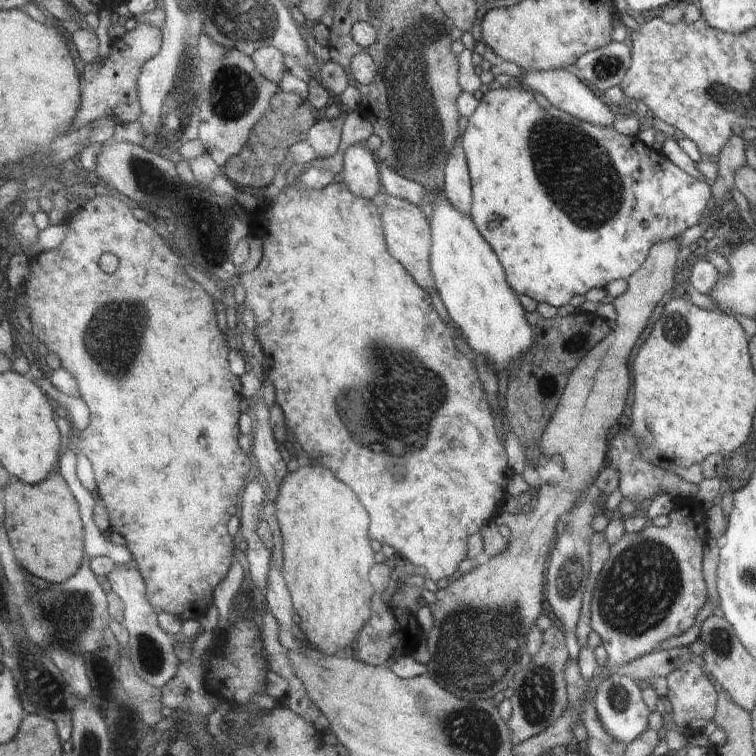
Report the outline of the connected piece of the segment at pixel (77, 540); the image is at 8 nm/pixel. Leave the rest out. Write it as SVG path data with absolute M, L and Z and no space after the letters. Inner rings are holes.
M54 472L46 484L26 484L18 476L11 475L10 488L4 488L2 497L6 500L6 524L10 526L10 538L18 560L34 576L40 576L56 584L74 579L86 560L84 544L84 520L80 514L80 504L70 490L70 484L60 472ZM46 552L46 566L44 566Z

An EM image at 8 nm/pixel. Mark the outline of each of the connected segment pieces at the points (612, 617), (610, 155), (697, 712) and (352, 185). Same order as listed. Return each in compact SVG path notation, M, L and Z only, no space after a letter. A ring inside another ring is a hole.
M677 496L676 498L675 505L668 515L670 517L668 526L656 527L648 523L640 531L635 533L626 532L615 545L609 548L608 559L598 574L591 601L591 628L600 636L602 644L607 650L607 664L596 668L594 676L600 675L603 672L602 668L608 668L608 666L622 667L644 655L660 650L662 644L666 644L666 640L670 640L672 636L686 636L686 632L690 632L690 628L694 628L694 624L698 624L698 616L702 616L702 612L706 612L706 600L710 600L710 584L706 584L706 556L710 556L710 534L708 534L705 520L708 520L710 508L706 508L706 504L699 502L696 497Z
M520 85L494 90L484 88L479 104L474 113L468 117L468 124L461 134L461 144L464 146L469 175L472 177L473 207L470 216L473 223L501 259L505 276L514 292L526 294L538 303L547 302L556 308L566 306L576 294L586 294L597 288L604 289L604 286L608 286L616 279L626 281L629 276L644 266L645 260L649 258L649 251L654 245L663 240L675 239L676 234L684 233L687 228L698 224L710 200L710 186L706 179L690 176L689 173L678 168L678 165L675 165L668 156L662 156L656 150L652 150L652 147L644 146L640 138L618 133L614 128L605 129L602 126L590 124L589 121L580 120L552 105L543 108L536 101L532 90ZM497 215L502 216L501 223L496 218Z
M690 660L667 676L667 684L672 724L704 730L715 715L718 698L712 678Z
M366 145L351 146L343 156L343 183L357 197L372 199L378 194L380 178L378 164L372 158L372 152L366 152Z

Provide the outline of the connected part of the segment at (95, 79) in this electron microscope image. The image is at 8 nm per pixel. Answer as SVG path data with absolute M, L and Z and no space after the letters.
M138 20L134 29L126 31L121 38L116 37L111 40L109 56L104 57L99 63L86 64L85 72L82 76L82 92L84 95L82 95L81 110L78 113L77 119L69 127L66 127L65 131L61 132L60 137L82 130L88 127L93 121L101 120L104 117L120 125L122 123L138 122L141 118L141 105L137 80L140 78L142 66L158 54L162 42L161 38L162 32L159 28Z

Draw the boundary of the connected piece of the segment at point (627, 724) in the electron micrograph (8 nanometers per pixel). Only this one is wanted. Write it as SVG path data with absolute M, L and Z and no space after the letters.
M614 673L604 679L593 694L593 703L603 729L625 746L645 730L650 730L650 716L654 716L654 708L646 704L646 690L639 679Z

